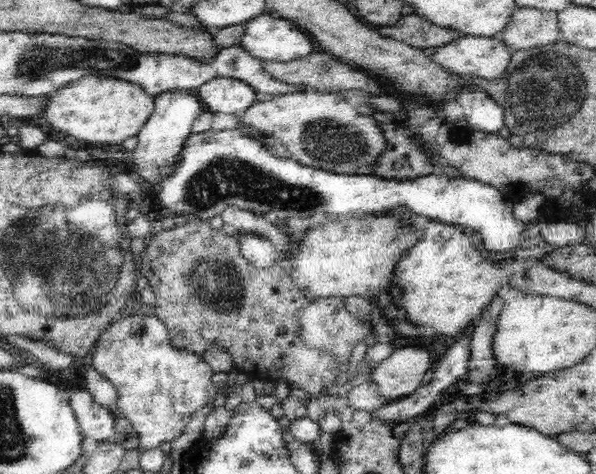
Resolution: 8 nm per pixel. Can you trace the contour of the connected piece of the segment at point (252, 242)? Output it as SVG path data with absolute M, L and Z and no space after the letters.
M242 233L240 254L258 270L282 263L283 256L270 240L252 233Z

